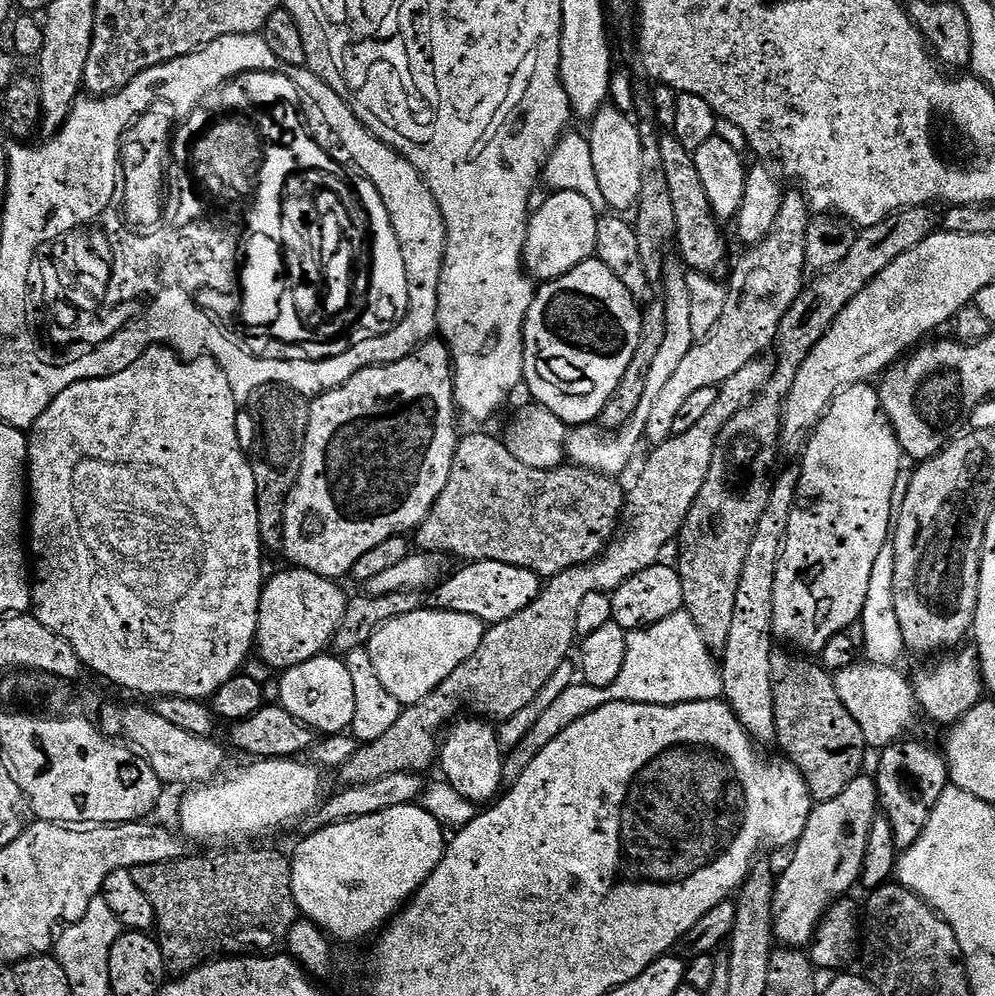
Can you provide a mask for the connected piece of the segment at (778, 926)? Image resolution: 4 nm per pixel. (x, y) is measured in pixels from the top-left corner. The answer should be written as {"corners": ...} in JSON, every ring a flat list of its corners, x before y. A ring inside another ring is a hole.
{"corners":[[861,774,856,779,850,782,850,786,846,786,846,790,842,790,842,794,838,794,833,800,822,800,819,801,813,807,812,812,808,815,808,821,806,822,806,830,802,834,802,838,797,840,794,845,794,851,796,853,792,856,792,861,784,868,784,873,779,873,776,882,776,893,772,895,772,934,773,937,781,945,784,946,808,946,811,945,815,935,816,929,820,926,820,921,823,919,825,912,838,900,843,894,848,894,848,891,852,887,857,887,860,871,864,865,864,855,866,854,866,842,868,841,868,834,870,832,870,826,872,821,878,814,878,797,876,794,876,782,871,775]]}

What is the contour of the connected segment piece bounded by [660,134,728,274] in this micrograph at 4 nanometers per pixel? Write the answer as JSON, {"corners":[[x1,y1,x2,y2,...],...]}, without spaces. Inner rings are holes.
{"corners":[[671,134,660,137,662,146,662,163,666,170,666,178,670,185,670,198,674,202,674,222,676,234,674,244,680,247,679,259,696,274,712,274,715,268,724,264,728,256,728,248,724,245,724,232,721,221,712,215,710,198,706,198,706,186,702,186,702,178,698,178,698,166,693,153,678,142],[696,271,696,272,695,272]]}

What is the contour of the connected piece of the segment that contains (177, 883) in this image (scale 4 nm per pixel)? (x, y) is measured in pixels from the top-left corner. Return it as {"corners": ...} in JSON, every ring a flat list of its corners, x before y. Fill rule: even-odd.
{"corners":[[252,848,249,852,224,852,221,856,199,856,193,854,191,856,183,856,180,860,170,860,166,862,154,862,131,869,134,882,138,882,138,886,154,906,156,914,156,926,154,929,155,935,158,937,158,943,162,954,164,955,165,965,169,969,172,968,176,974,183,974,192,971,194,968,199,968,209,958,215,957,225,948,225,953,228,954,260,954,265,950,276,950,279,944,283,945,288,939,290,930,296,925,298,919,298,909,294,894,291,888,291,868,292,861,286,855,283,856,280,852,275,852,272,848]]}

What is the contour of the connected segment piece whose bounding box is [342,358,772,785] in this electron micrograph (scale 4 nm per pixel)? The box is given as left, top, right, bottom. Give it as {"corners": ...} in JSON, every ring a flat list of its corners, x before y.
{"corners":[[757,358,746,366,742,366,729,380,719,385,714,406,706,410,705,416,699,422,694,422,690,430,675,433,666,442,655,445,651,449,652,453,649,454,648,461,644,464,644,469,640,472,640,477,636,480,636,485,632,489,630,487,627,489,622,523,612,539,608,541,606,551,591,562,575,564,572,568,562,570,556,576,551,577,541,587,538,598,534,598,534,602,526,606,526,610,518,610,518,614,491,625,485,631,482,642,478,642,478,650,474,650,474,654,466,658,462,666,458,666,458,670,451,672,429,696,422,698,414,705,405,707,400,713,398,722,387,725,381,731,384,733,377,740,372,740,369,744,361,743,357,747,354,755,342,767,342,774,348,779,347,783,349,785,364,784,374,782,375,779,396,771,420,772,423,771,422,768,428,768,431,764,433,767,438,756,440,727,443,726,444,720,450,719,463,704,473,704,480,711,477,713,481,717,491,718,496,722,509,720,514,714,526,710,526,706,530,706,530,702,538,698,546,682,550,682,558,666,569,659,568,651,571,650,572,643,574,643,574,648,578,640,576,627,582,598,586,598,586,594,593,591,611,594,618,586,622,586,622,582,626,582,626,578,638,574,638,570,646,570,654,566,663,557,660,555,663,554,664,547,671,540,673,543,679,537,684,529,686,518,710,474,710,462,721,430,726,426,726,422,730,422,730,418,734,418,734,414,738,414,756,398,771,375,771,369,769,361,767,364,764,358]]}

